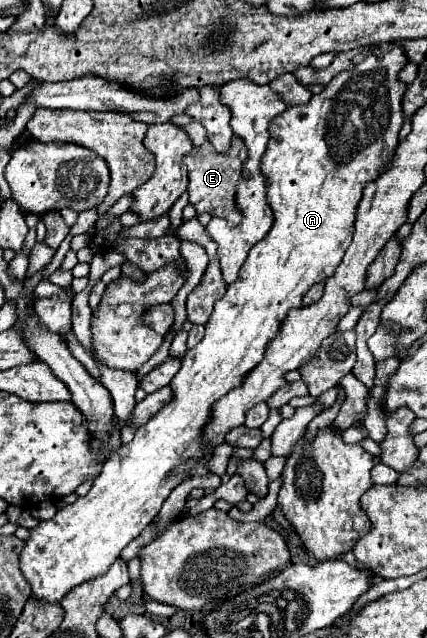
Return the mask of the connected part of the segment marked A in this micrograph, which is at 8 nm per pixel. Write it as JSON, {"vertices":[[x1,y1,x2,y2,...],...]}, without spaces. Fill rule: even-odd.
{"vertices":[[385,43,371,51,363,51,353,59,353,69,335,75,335,79,331,79,319,95,313,95,309,103,289,107,271,121,271,139,265,155,261,157,261,169,265,175,267,201,273,209,275,223,267,237,251,247,249,257,241,267,241,281,231,283,225,297,215,303,215,311,205,325,205,337,201,343,197,343,193,349,187,349,181,369,171,381,173,401,159,411,159,415,153,415,149,423,141,425,131,443,123,445,119,451,115,451,115,455,111,455,85,497,79,497,75,503,59,509,53,519,41,521,35,529,31,529,31,537,25,541,19,561,35,597,45,601,63,599,63,595,67,595,79,583,103,575,119,557,123,547,139,537,139,533,159,513,169,493,181,483,179,475,173,473,175,467,189,457,203,455,201,427,209,421,213,401,241,385,245,373,263,359,267,341,277,335,287,311,301,307,303,293,313,283,325,281,335,273,347,247,351,245,351,223,355,221,355,207,363,195,363,189,383,173,383,167,391,163,391,157,399,145,397,133,405,121,401,109,405,83,399,79,399,73,407,63,407,53,399,43],[357,101,371,101,371,119,367,119,365,129,353,129,353,123,347,123,347,105]]}

